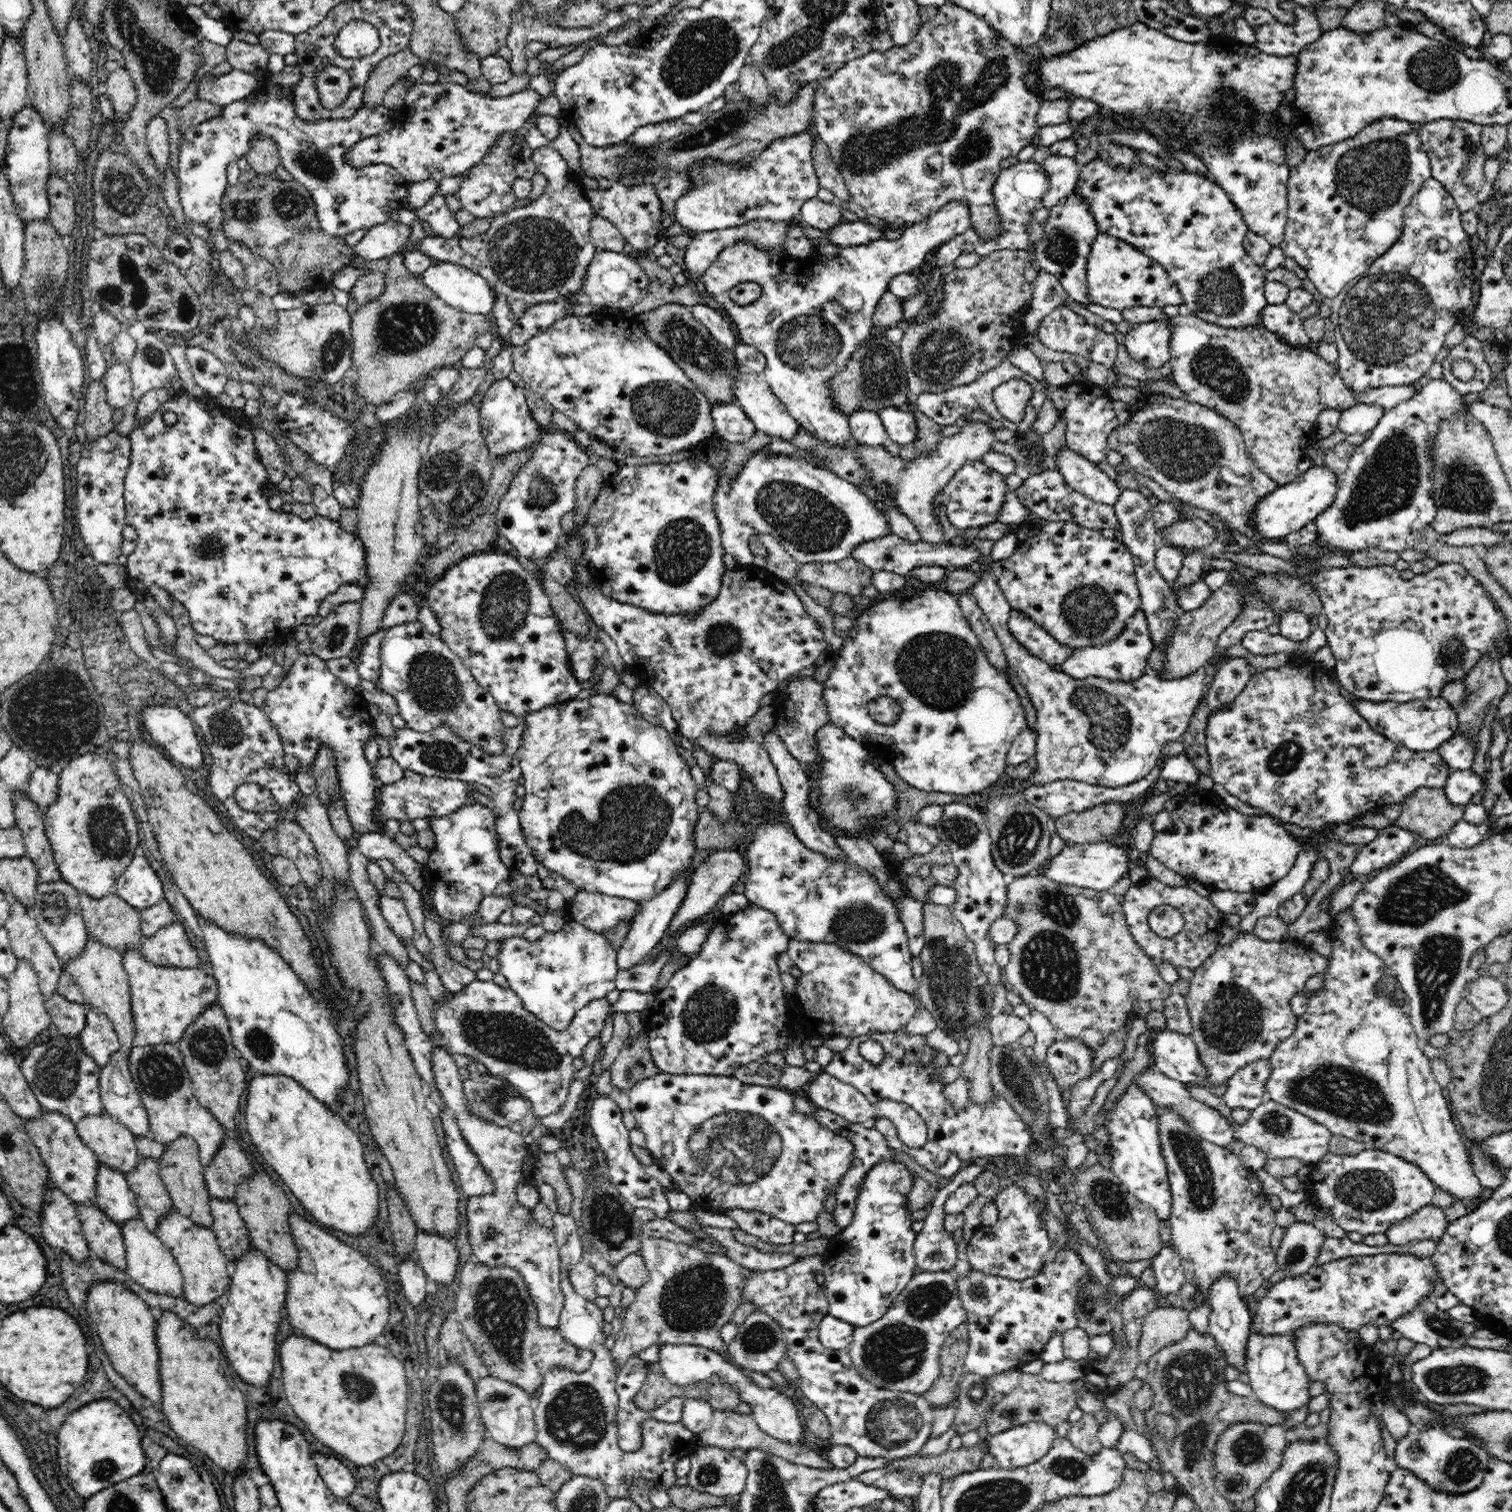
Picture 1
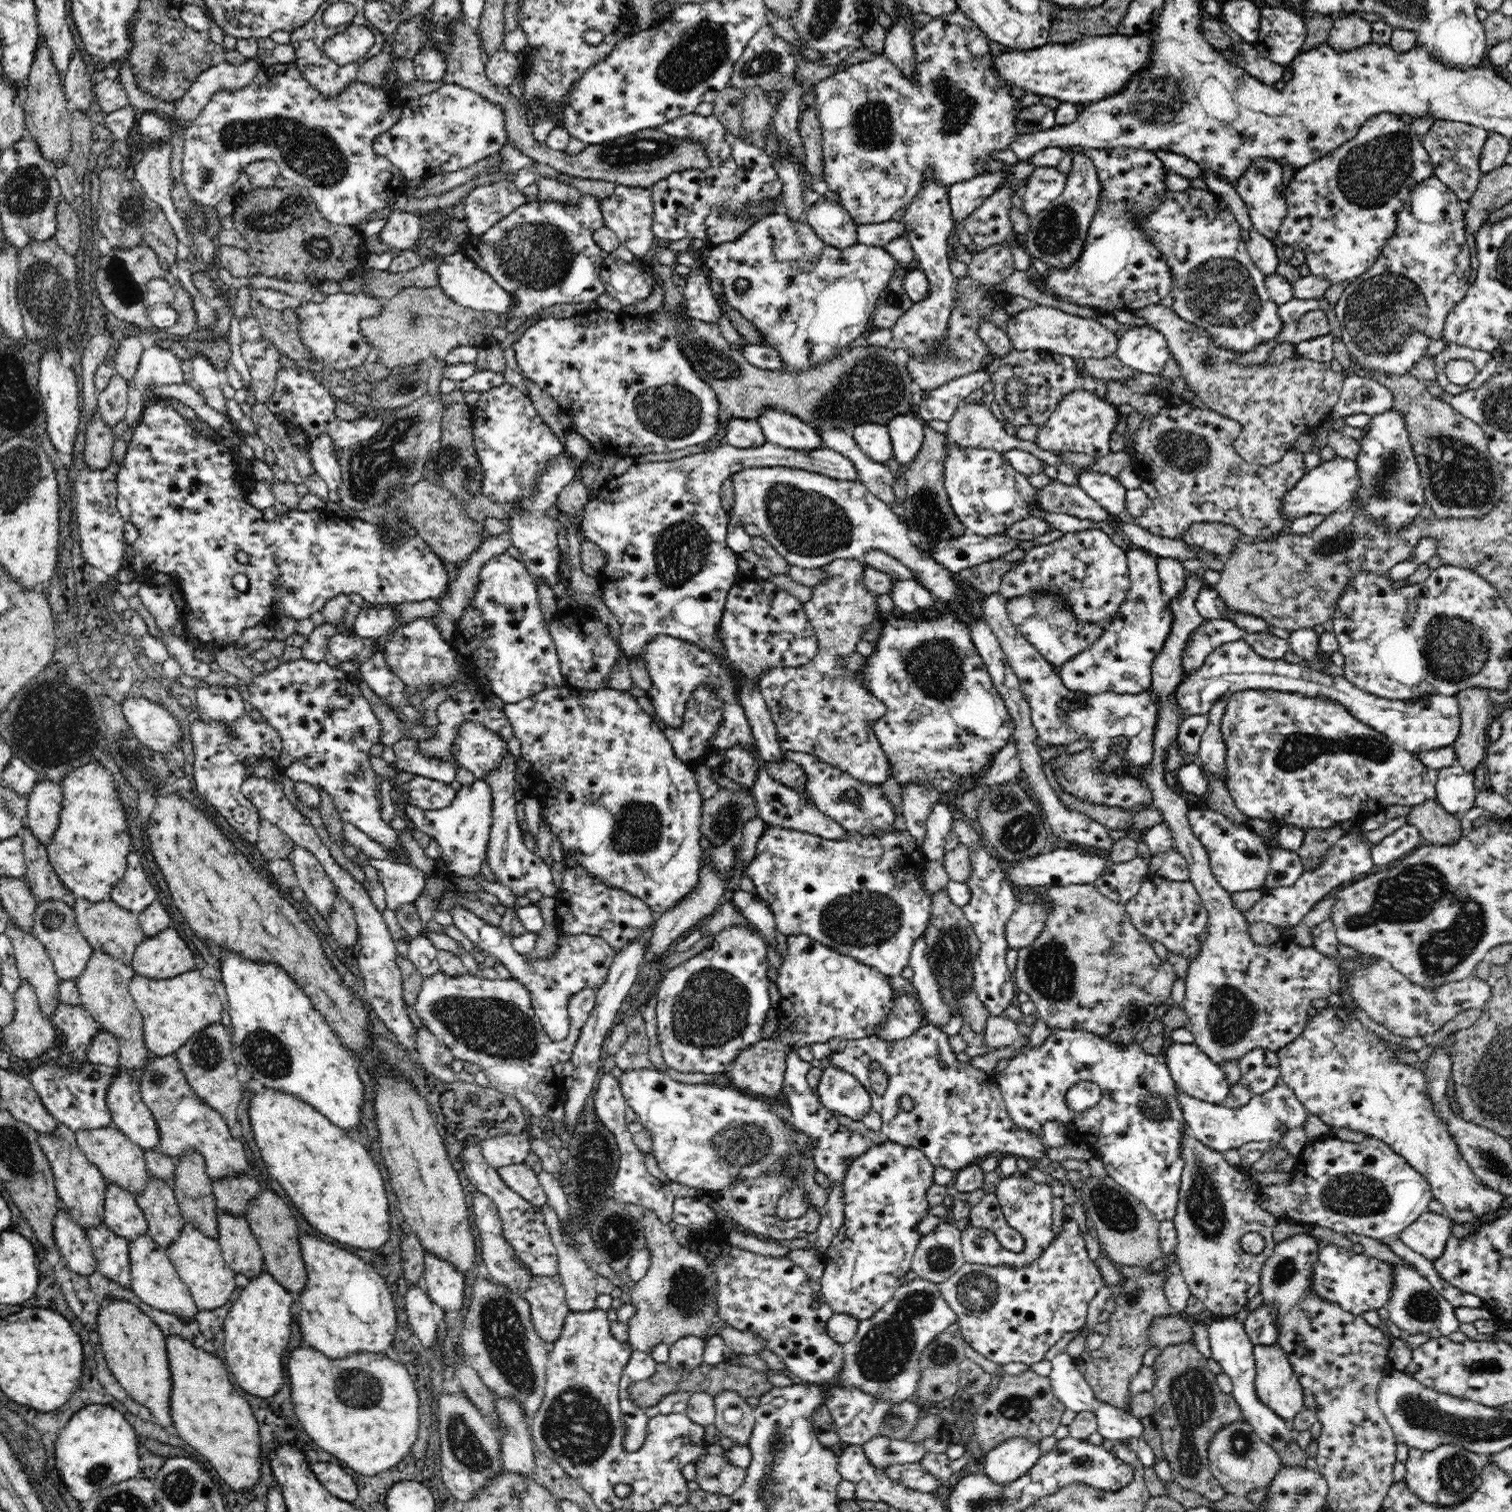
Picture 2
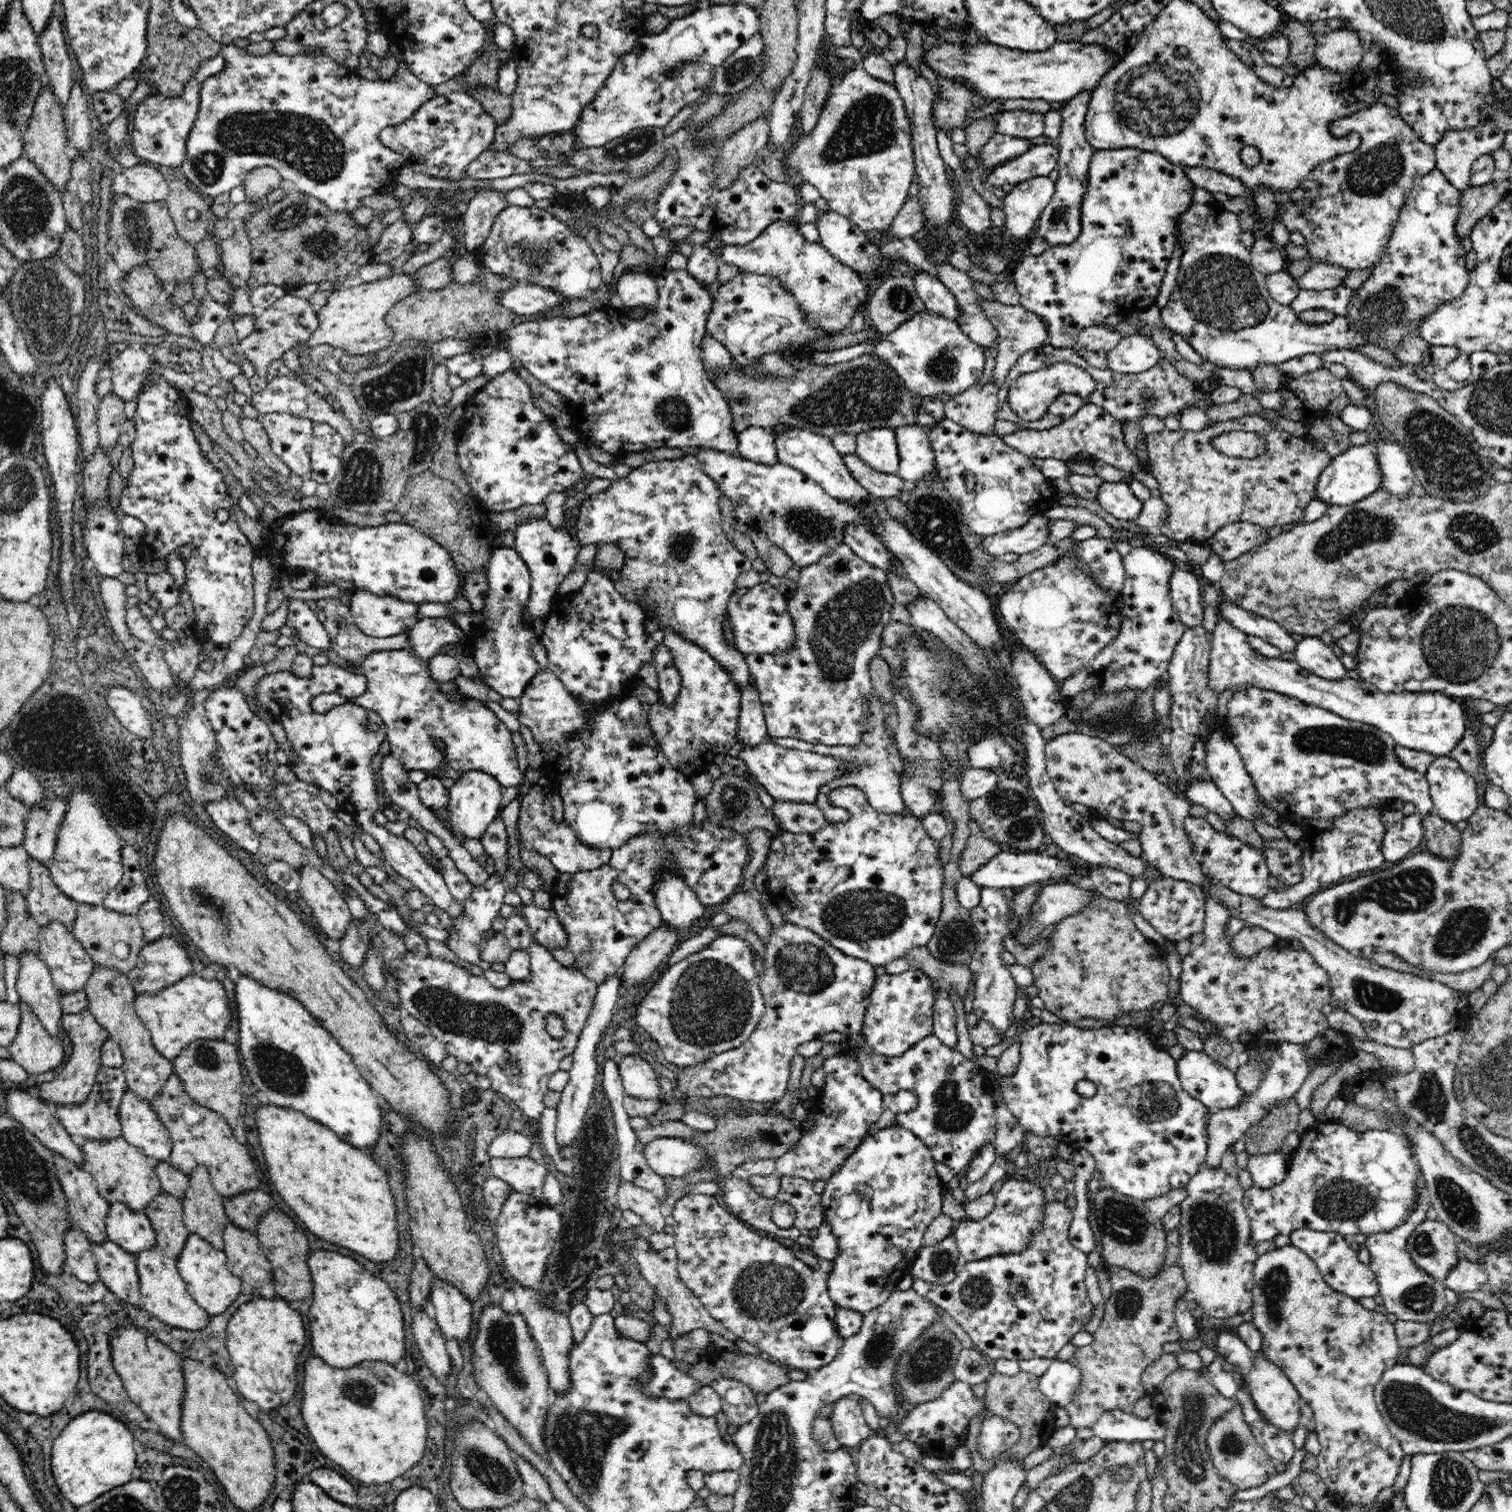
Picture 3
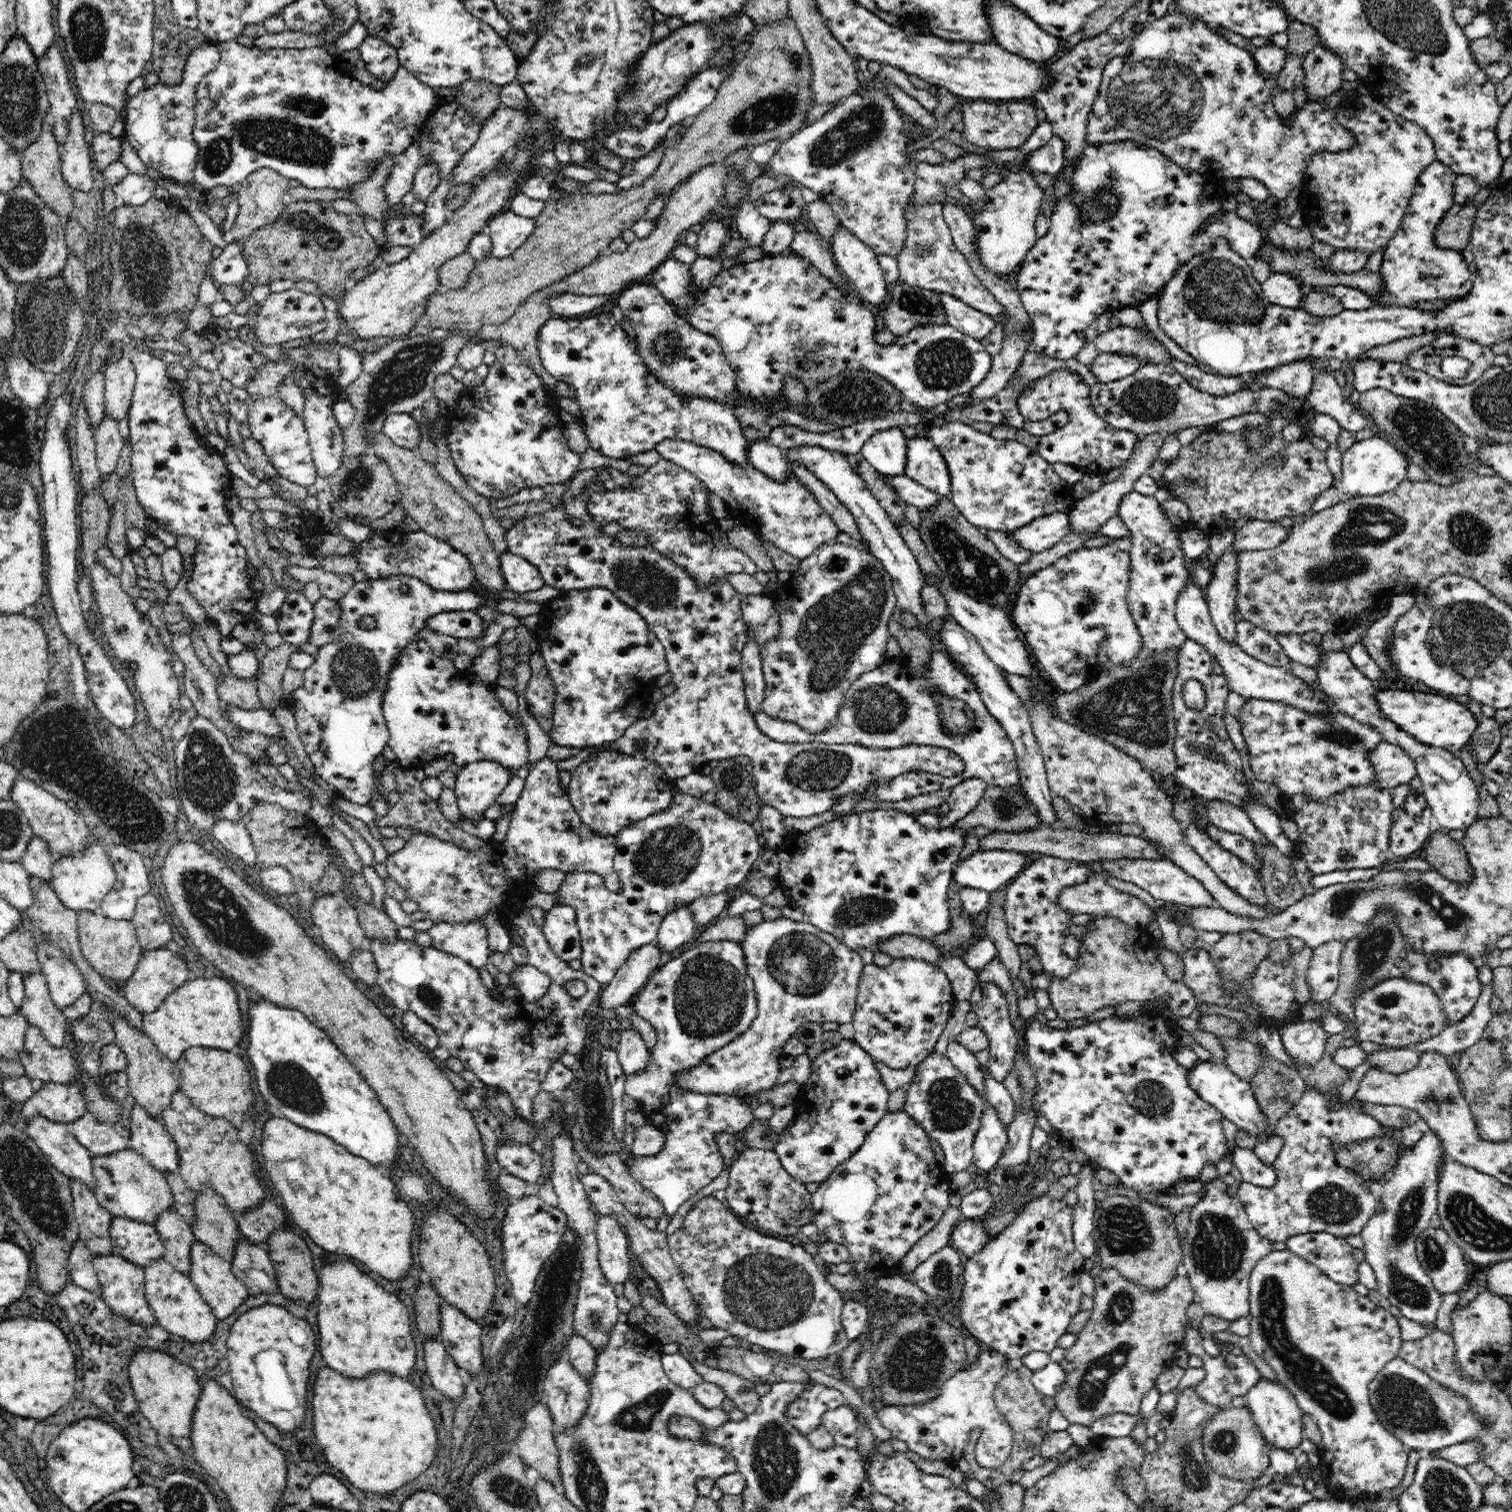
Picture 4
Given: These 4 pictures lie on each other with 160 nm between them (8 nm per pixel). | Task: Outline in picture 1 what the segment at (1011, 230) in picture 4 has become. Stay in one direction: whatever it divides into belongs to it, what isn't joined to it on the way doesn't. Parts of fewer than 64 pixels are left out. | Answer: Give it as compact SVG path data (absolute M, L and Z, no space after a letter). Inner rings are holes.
M1050 156L1041 166L1049 177L1049 189L1042 196L1042 205L1048 209L1073 194L1080 177L1080 167L1075 158Z

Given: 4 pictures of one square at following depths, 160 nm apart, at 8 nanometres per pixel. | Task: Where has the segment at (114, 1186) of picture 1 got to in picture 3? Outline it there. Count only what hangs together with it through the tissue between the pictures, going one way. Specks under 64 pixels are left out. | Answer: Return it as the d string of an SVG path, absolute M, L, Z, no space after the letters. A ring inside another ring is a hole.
M114 1202L106 1218L107 1240L135 1256L157 1244L156 1233L146 1213L133 1212Z

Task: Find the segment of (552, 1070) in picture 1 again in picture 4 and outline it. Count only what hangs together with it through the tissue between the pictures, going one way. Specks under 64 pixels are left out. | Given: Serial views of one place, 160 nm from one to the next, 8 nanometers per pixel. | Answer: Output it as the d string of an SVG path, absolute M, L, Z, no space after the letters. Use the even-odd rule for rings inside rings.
M522 911L521 916L513 918L513 921L513 928L517 930L526 947L529 963L550 977L546 994L534 1002L522 998L516 1001L494 999L482 983L477 968L434 947L426 948L415 941L401 938L370 938L366 940L366 948L370 949L378 965L377 984L394 1001L396 1008L400 1012L412 1011L430 1024L438 1035L439 1046L444 1046L452 1057L461 1060L464 1069L472 1071L484 1086L496 1087L499 1092L506 1093L512 1099L513 1106L519 1110L520 1118L532 1122L532 1101L541 1092L540 1084L546 1079L551 1065L565 1054L577 1056L582 1051L588 1032L588 1019L584 1019L584 1014L598 1000L598 994L604 986L588 976L583 969L574 970L567 961L562 960L551 949L543 930L534 923L528 911ZM568 980L582 980L587 988L586 993L579 998L572 997L564 989Z

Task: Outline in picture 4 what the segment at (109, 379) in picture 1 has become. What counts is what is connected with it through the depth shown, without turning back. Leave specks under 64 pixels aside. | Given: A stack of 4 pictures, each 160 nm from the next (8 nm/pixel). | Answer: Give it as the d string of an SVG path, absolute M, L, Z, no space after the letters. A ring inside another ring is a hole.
M105 413L101 424L95 430L95 453L103 478L116 470L124 443L118 421Z

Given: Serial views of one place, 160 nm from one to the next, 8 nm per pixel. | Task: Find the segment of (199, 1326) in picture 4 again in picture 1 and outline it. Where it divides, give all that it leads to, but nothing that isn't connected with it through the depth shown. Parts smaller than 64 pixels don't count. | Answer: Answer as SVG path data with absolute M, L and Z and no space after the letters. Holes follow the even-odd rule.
M141 1217L130 1218L121 1224L123 1241L126 1247L127 1267L125 1271L134 1282L149 1291L168 1294L172 1297L183 1296L183 1276L172 1253L164 1246L154 1231L148 1230Z

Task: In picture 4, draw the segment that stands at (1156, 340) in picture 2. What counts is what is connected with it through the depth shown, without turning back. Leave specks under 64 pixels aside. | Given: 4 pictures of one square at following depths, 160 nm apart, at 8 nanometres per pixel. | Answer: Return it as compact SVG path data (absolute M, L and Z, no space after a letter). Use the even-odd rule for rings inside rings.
M1100 353L1089 366L1096 380L1108 383L1135 374L1142 365L1142 361L1131 354Z

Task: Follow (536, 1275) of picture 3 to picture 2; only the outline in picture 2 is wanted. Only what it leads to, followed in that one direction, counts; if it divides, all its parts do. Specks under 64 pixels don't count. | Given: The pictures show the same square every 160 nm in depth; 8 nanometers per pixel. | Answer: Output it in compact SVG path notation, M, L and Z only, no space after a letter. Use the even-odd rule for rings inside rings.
M466 1142L461 1152L461 1161L466 1178L476 1186L476 1191L488 1196L499 1210L501 1218L502 1235L512 1245L516 1257L530 1268L530 1273L536 1276L552 1276L558 1274L559 1258L555 1240L550 1236L545 1218L541 1213L540 1206L534 1206L518 1195L502 1180L497 1169L491 1167L482 1155L476 1142Z

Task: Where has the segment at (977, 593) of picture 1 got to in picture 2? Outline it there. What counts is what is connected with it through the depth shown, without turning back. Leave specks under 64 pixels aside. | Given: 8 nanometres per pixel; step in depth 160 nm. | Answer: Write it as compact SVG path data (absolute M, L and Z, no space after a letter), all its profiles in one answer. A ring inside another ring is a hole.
M999 593L986 595L982 600L982 614L998 638L1010 667L1019 678L1021 691L1029 704L1034 729L1043 747L1066 747L1070 742L1078 740L1096 742L1100 738L1124 736L1129 742L1123 756L1123 760L1128 762L1128 767L1121 772L1129 774L1130 769L1149 768L1154 756L1152 738L1161 710L1158 707L1158 695L1152 688L1140 694L1116 694L1110 691L1088 694L1066 688L1058 669L1046 661L1016 630L1007 612L1007 600ZM1243 639L1225 643L1224 645L1221 645L1219 648L1216 648L1214 652L1212 652L1202 663L1202 666L1199 666L1198 670L1195 670L1193 673L1190 673L1189 675L1186 675L1183 677L1182 682L1179 682L1178 688L1175 690L1175 707L1178 709L1178 713L1180 713L1181 720L1182 717L1184 719L1189 718L1190 716L1203 716L1206 715L1210 710L1211 706L1218 702L1222 697L1228 697L1230 695L1233 695L1234 693L1237 693L1241 690L1278 690L1278 691L1290 691L1293 693L1300 693L1302 695L1306 695L1308 697L1315 697L1315 696L1322 696L1330 699L1334 699L1334 701L1342 704L1349 712L1352 714L1357 720L1360 720L1361 722L1364 722L1367 726L1370 726L1370 728L1377 730L1378 732L1381 732L1384 734L1384 736L1387 736L1390 740L1395 741L1395 743L1398 746L1401 746L1403 749L1406 749L1408 752L1411 753L1421 753L1426 752L1428 750L1434 750L1439 749L1445 746L1450 746L1457 738L1461 729L1461 717L1460 717L1460 706L1458 704L1457 698L1455 696L1444 696L1443 694L1430 694L1425 695L1422 697L1414 698L1414 699L1408 699L1408 700L1390 700L1388 698L1380 698L1379 696L1376 696L1375 694L1370 694L1369 692L1366 692L1365 690L1360 690L1357 686L1354 686L1351 682L1348 682L1346 680L1346 677L1338 677L1338 676L1332 676L1328 675L1326 673L1323 673L1321 670L1316 670L1316 668L1310 667L1310 665L1301 666L1300 663L1294 664L1294 663L1288 663L1284 661L1284 659L1273 659L1268 661L1266 658L1258 656L1254 650L1252 650L1252 647L1248 645Z

